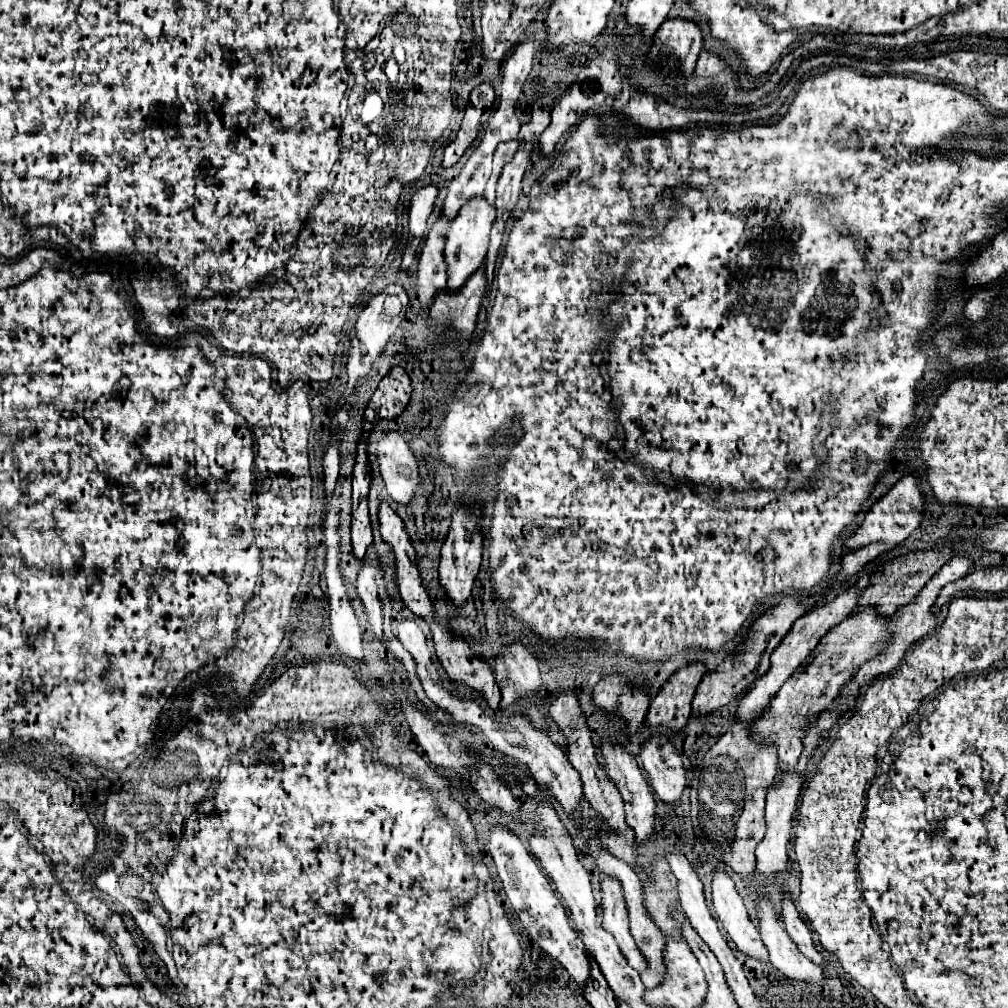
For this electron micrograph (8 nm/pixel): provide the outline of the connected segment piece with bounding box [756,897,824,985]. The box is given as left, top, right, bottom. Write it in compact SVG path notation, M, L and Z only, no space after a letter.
M762 897L762 901L756 905L758 917L760 917L760 935L762 941L770 953L770 963L786 977L786 979L798 979L814 985L822 985L822 971L816 967L810 959L806 959L796 943L792 943L790 935L784 931L784 925L778 921L778 911L768 901L768 897Z

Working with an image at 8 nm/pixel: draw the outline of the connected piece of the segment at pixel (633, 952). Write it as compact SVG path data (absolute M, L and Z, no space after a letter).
M602 875L600 885L602 885L602 909L604 909L602 927L614 935L614 939L620 945L622 953L626 955L628 963L636 971L644 971L646 957L640 953L640 949L636 947L636 943L628 931L628 913L626 913L626 905L622 899L620 881Z

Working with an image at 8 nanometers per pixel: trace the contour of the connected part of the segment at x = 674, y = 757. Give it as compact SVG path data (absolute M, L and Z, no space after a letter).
M652 737L644 741L640 749L640 765L650 779L650 787L658 799L670 807L676 807L684 791L684 767L680 755L666 739Z

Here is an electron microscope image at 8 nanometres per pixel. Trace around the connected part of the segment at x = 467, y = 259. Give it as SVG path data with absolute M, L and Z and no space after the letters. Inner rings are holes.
M484 195L470 199L460 213L456 215L456 219L450 225L448 237L446 237L446 249L444 249L444 257L448 263L448 289L458 289L464 285L464 281L482 265L486 251L488 251L488 243L490 243L490 229L496 221L496 209L494 205L490 205Z

